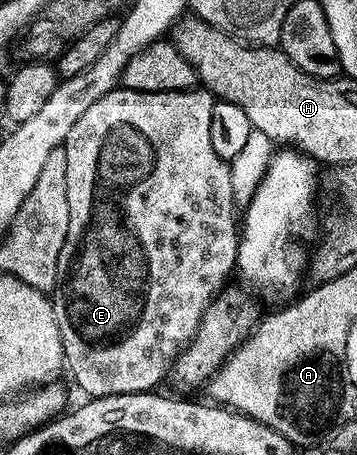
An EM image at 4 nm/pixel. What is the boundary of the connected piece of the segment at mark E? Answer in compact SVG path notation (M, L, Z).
M117 88L102 96L78 120L66 136L63 148L66 152L66 195L69 205L69 231L58 256L57 280L50 301L58 320L58 332L64 345L64 361L67 373L72 373L78 389L88 398L111 394L138 394L151 391L169 373L176 357L196 335L199 322L217 295L225 289L227 278L236 270L236 249L240 246L238 218L232 215L234 201L231 190L229 163L214 152L210 141L210 112L213 97L203 88L190 90L155 90L142 92Z

